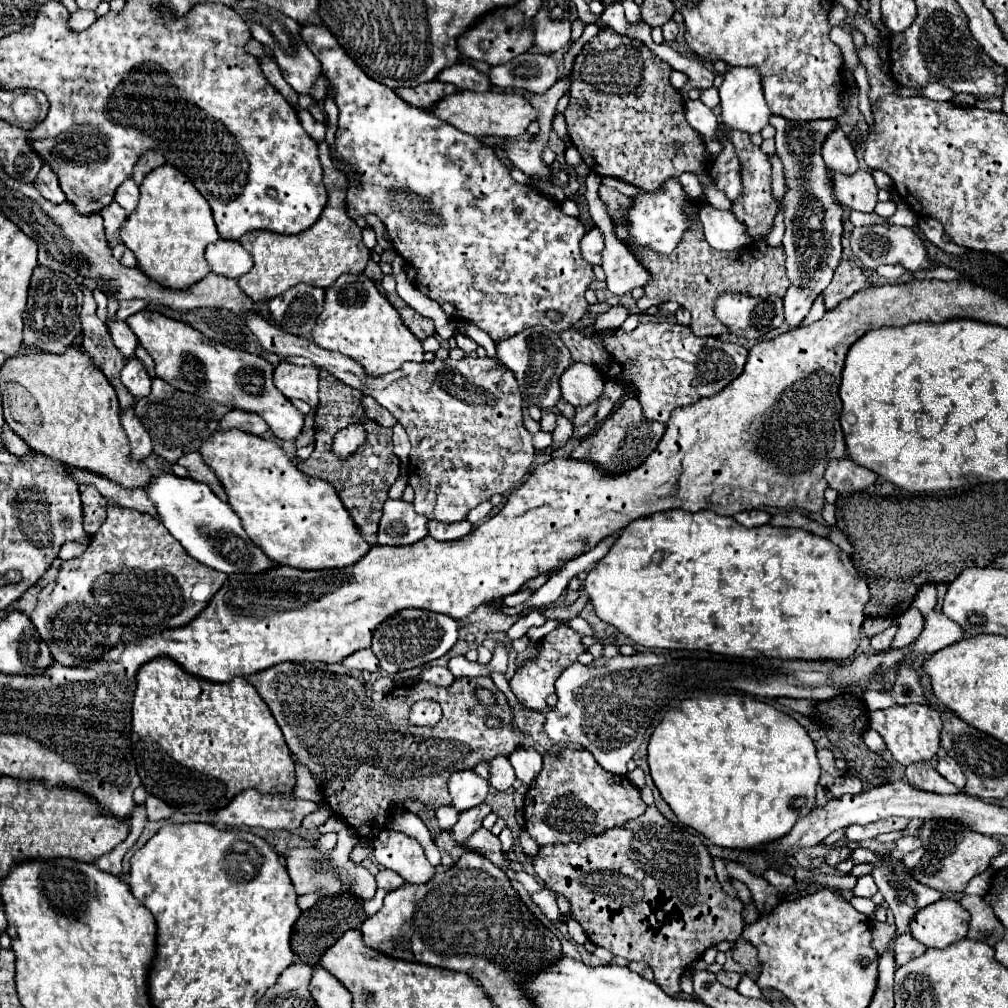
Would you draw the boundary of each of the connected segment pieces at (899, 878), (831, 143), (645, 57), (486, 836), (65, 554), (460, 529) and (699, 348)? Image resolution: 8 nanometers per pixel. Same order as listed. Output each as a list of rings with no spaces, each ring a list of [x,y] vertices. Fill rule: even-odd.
[[[856,848],[850,858],[852,858],[854,864],[862,864],[862,862],[874,862],[874,864],[876,864],[872,876],[874,876],[874,882],[876,882],[880,894],[884,896],[888,908],[892,910],[892,914],[894,914],[894,918],[896,918],[898,934],[904,934],[904,932],[908,930],[908,924],[910,924],[910,920],[914,918],[914,914],[916,914],[918,910],[926,908],[928,904],[934,904],[934,902],[938,902],[938,900],[942,898],[942,892],[932,890],[932,888],[926,888],[926,886],[922,886],[920,882],[916,882],[916,880],[910,876],[908,868],[902,864],[902,860],[896,860],[896,858],[890,858],[890,856],[888,856],[888,858],[882,862],[882,860],[878,860],[878,856],[876,856],[872,850],[866,850],[866,848]]]
[[[836,128],[830,136],[826,136],[826,144],[822,144],[822,158],[832,172],[854,174],[858,170],[856,154],[842,128]]]
[[[612,28],[600,30],[582,48],[572,66],[570,104],[564,116],[568,122],[568,136],[590,170],[598,176],[612,176],[644,190],[658,190],[666,180],[678,178],[682,172],[698,174],[704,170],[706,146],[684,116],[682,96],[668,80],[670,72],[672,68],[656,58],[648,46]],[[580,100],[586,100],[586,110],[580,108]]]
[[[478,828],[478,832],[474,832],[474,836],[470,836],[470,840],[466,840],[466,844],[462,844],[462,846],[466,850],[474,850],[474,852],[486,856],[488,860],[492,860],[492,864],[496,864],[500,868],[508,866],[506,864],[506,858],[504,858],[504,852],[500,848],[498,836],[494,836],[486,828]]]
[[[88,540],[66,542],[66,544],[62,544],[62,548],[60,548],[60,552],[58,552],[58,558],[60,558],[60,560],[70,560],[70,558],[76,558],[76,556],[80,556],[86,548],[88,548]]]
[[[430,520],[430,522],[428,522],[428,530],[430,530],[430,536],[432,536],[434,540],[450,542],[450,540],[460,540],[462,536],[466,536],[466,534],[472,530],[472,524],[470,524],[468,520],[456,522],[456,524],[444,524],[444,522],[434,522],[434,520]]]
[[[646,322],[636,330],[612,330],[596,336],[582,336],[576,330],[560,334],[564,344],[572,352],[574,362],[596,366],[606,378],[632,384],[638,392],[638,400],[648,420],[668,422],[670,412],[682,406],[690,406],[704,396],[712,396],[736,380],[746,364],[746,346],[724,342],[720,338],[694,336],[688,326],[670,322]],[[606,348],[612,348],[612,360]]]

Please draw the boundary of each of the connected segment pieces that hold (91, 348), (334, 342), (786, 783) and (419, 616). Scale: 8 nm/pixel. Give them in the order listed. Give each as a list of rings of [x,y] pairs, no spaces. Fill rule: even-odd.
[[[82,288],[82,292],[84,292],[84,306],[80,314],[84,332],[82,348],[88,352],[88,356],[92,356],[92,364],[98,366],[108,378],[108,382],[114,386],[120,408],[130,408],[134,404],[134,398],[120,382],[120,370],[124,366],[124,358],[114,346],[106,324],[96,316],[96,300],[92,292],[88,288]]]
[[[344,274],[326,288],[324,310],[312,330],[316,346],[342,352],[360,362],[372,376],[382,376],[400,368],[404,362],[422,362],[424,350],[420,340],[402,324],[398,312],[386,300],[384,292],[364,274]]]
[[[712,694],[703,695],[698,698],[686,699],[680,702],[678,708],[672,708],[670,712],[664,714],[662,722],[656,726],[650,742],[648,742],[648,766],[650,766],[650,776],[660,790],[662,798],[666,804],[672,808],[672,812],[678,816],[678,820],[696,832],[704,834],[712,844],[724,846],[724,848],[750,848],[758,844],[768,844],[772,840],[778,840],[786,836],[786,832],[792,830],[796,820],[800,816],[810,814],[810,810],[816,808],[814,796],[816,796],[816,784],[820,778],[820,764],[816,758],[816,746],[812,744],[810,736],[806,730],[790,716],[782,714],[780,710],[772,708],[770,704],[752,700],[748,696],[738,696],[738,694]]]
[[[408,608],[390,616],[390,620],[382,622],[372,636],[370,650],[380,660],[380,668],[388,674],[396,674],[408,668],[416,668],[428,664],[440,656],[444,656],[458,640],[456,620],[450,616],[442,616],[438,612],[422,612],[418,608]]]

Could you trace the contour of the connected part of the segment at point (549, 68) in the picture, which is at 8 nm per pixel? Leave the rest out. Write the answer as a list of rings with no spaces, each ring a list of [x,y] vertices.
[[[526,52],[508,64],[492,66],[488,78],[500,88],[520,88],[532,94],[544,94],[558,80],[558,68],[550,54]]]

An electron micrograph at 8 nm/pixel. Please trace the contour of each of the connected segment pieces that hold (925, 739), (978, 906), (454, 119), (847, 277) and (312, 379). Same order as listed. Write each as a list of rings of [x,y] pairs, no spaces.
[[[908,704],[908,706],[892,706],[886,710],[876,710],[870,714],[870,728],[874,728],[886,742],[886,748],[892,752],[894,760],[908,766],[914,762],[926,762],[936,756],[940,748],[940,728],[942,720],[938,712],[924,704]]]
[[[964,896],[960,906],[970,912],[970,928],[966,938],[994,946],[1004,936],[1004,928],[998,924],[990,904],[986,904],[980,896]]]
[[[458,92],[452,96],[446,96],[442,102],[436,104],[438,108],[432,110],[438,118],[452,124],[460,132],[472,134],[472,136],[500,136],[500,138],[516,138],[528,130],[532,122],[538,120],[538,110],[520,94],[502,94],[502,92]]]
[[[840,260],[836,274],[834,274],[834,280],[822,292],[826,310],[836,308],[838,302],[854,296],[858,290],[864,290],[868,286],[874,286],[872,280],[864,274],[864,270],[854,260]]]
[[[280,362],[274,370],[274,384],[286,398],[298,398],[318,406],[318,368],[316,366],[294,366]]]

